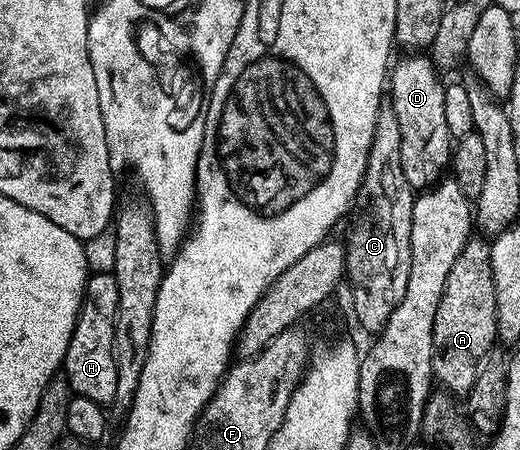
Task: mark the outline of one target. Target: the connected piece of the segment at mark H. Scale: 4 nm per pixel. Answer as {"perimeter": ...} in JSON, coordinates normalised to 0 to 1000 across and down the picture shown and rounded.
{"perimeter":[[[179,604],[163,627],[163,660],[129,769],[121,833],[135,873],[175,884],[196,902],[215,900],[221,884],[221,702],[229,689],[229,636],[221,636],[215,604]]]}

